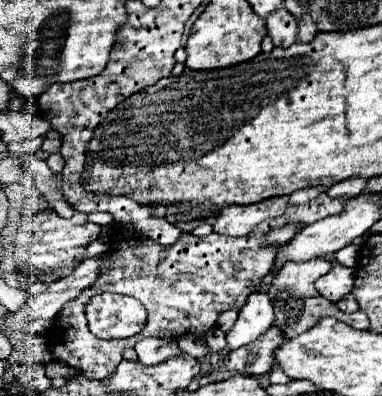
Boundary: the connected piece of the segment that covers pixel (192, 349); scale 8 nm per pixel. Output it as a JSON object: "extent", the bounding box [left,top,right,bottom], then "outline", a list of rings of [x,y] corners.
{"extent":[176,335,210,359],"outline":[[[186,335],[186,337],[178,337],[176,341],[178,341],[178,345],[182,347],[182,351],[186,351],[188,355],[192,355],[192,357],[196,357],[196,359],[202,359],[202,357],[206,357],[206,355],[210,353],[210,349],[208,349],[206,345],[196,343],[194,337],[190,337],[190,335]]]}

